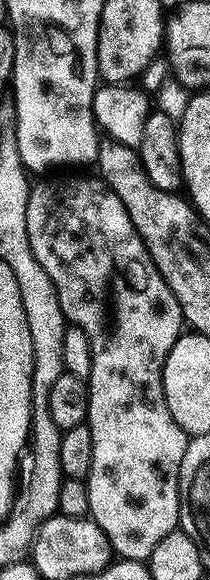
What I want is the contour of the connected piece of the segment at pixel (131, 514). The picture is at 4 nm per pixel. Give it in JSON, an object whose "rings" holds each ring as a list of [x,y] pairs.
{"rings":[[[99,175],[72,176],[69,180],[48,180],[45,184],[33,183],[26,202],[26,234],[34,258],[38,260],[39,266],[46,270],[46,274],[50,276],[50,281],[54,284],[54,290],[57,291],[58,302],[61,303],[65,320],[69,325],[83,330],[92,351],[92,369],[86,381],[88,385],[86,423],[94,442],[94,454],[86,481],[89,498],[87,515],[104,531],[113,553],[119,559],[147,561],[154,546],[158,546],[158,542],[162,542],[162,538],[166,538],[166,534],[177,531],[180,523],[180,467],[182,466],[182,454],[186,454],[186,446],[190,437],[187,432],[180,429],[178,422],[174,422],[164,397],[164,363],[174,342],[181,336],[182,329],[185,327],[180,303],[178,298],[174,298],[174,294],[166,286],[159,270],[154,266],[142,238],[134,230],[134,222],[130,222],[130,214],[126,214],[126,206],[122,206],[118,195],[114,190],[108,188]]]}

